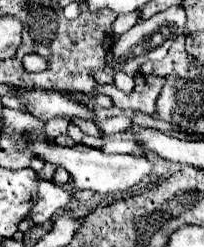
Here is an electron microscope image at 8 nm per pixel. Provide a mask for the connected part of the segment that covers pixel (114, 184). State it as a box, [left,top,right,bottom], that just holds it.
[21,129,153,193]

